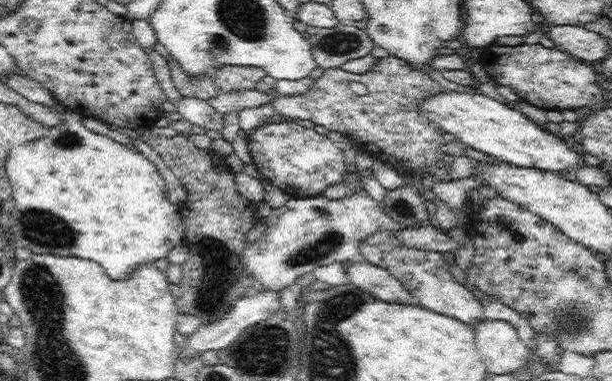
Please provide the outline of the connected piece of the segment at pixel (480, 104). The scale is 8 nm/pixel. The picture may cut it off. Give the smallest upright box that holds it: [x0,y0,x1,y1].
[421,89,582,172]

